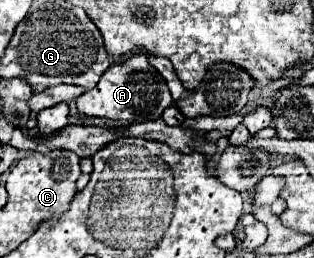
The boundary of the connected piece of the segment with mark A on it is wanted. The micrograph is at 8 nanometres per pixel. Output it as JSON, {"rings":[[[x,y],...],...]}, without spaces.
{"rings":[[[137,54],[123,64],[113,64],[103,74],[99,84],[87,90],[77,98],[77,110],[83,116],[99,116],[109,120],[127,120],[127,122],[147,122],[161,116],[159,112],[173,106],[173,98],[169,94],[163,76],[147,62],[145,54]]]}

